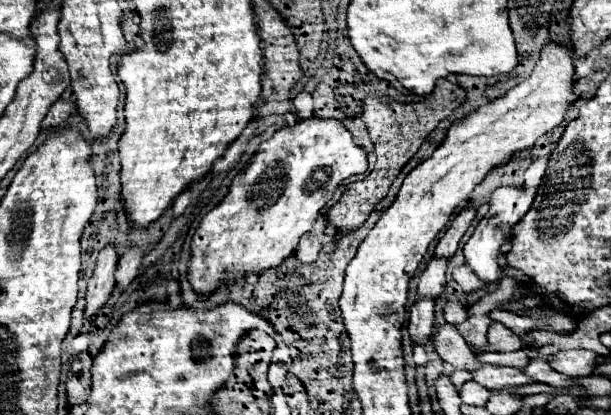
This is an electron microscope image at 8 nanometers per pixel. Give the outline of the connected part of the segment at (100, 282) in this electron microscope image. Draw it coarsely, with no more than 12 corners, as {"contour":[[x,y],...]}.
{"contour":[[117,250],[99,252],[85,294],[85,318],[91,322],[115,288]]}

